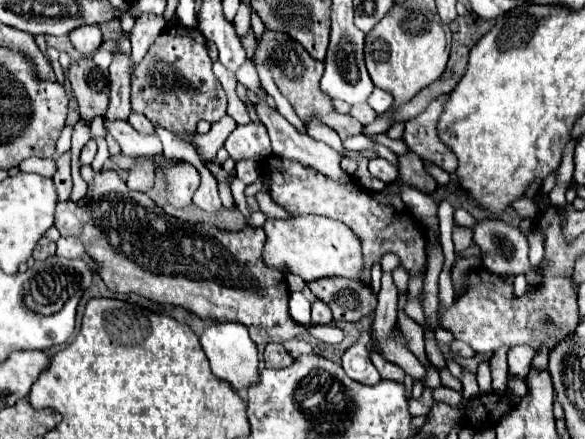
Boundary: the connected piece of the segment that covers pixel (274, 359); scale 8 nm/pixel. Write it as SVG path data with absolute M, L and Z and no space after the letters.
M267 344L265 346L265 366L269 368L285 368L293 362L289 352L281 344Z

